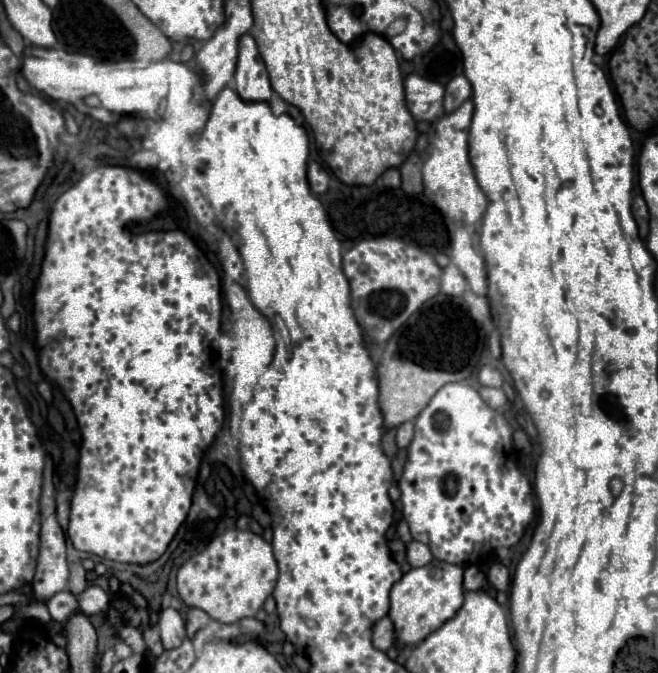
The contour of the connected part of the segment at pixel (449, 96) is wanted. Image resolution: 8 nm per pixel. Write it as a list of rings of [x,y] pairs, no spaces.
[[[464,75],[454,77],[446,85],[446,95],[444,95],[444,109],[446,109],[446,113],[456,111],[470,97],[472,97],[472,85],[470,85],[470,81]]]

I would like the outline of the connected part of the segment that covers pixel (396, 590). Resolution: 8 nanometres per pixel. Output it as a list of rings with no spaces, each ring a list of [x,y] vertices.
[[[432,559],[428,567],[410,569],[404,577],[394,583],[390,591],[390,613],[394,621],[394,631],[400,647],[410,647],[424,641],[432,631],[442,627],[448,619],[456,615],[460,603],[464,603],[464,569],[450,563],[440,563]]]

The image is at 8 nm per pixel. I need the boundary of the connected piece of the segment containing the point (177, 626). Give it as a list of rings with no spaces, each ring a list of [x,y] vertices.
[[[168,607],[168,609],[164,609],[164,611],[160,613],[158,629],[160,629],[160,637],[162,637],[164,649],[180,647],[182,641],[186,639],[184,619],[182,619],[180,613],[178,613],[176,609],[172,609],[172,607]]]

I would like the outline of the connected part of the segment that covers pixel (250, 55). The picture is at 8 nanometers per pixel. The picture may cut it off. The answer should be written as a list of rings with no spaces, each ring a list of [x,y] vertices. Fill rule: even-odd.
[[[250,35],[240,39],[238,63],[236,63],[236,93],[244,101],[264,101],[272,99],[272,87],[268,81],[268,71],[258,53],[258,47]]]

